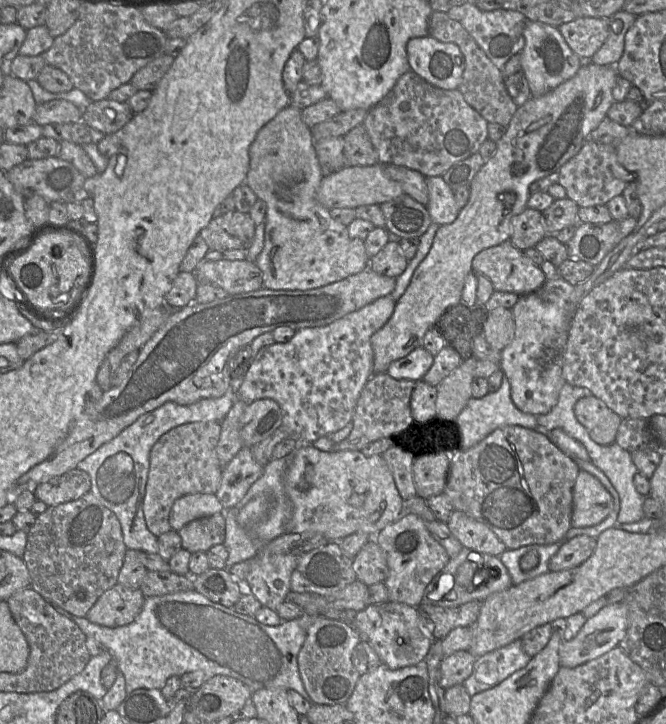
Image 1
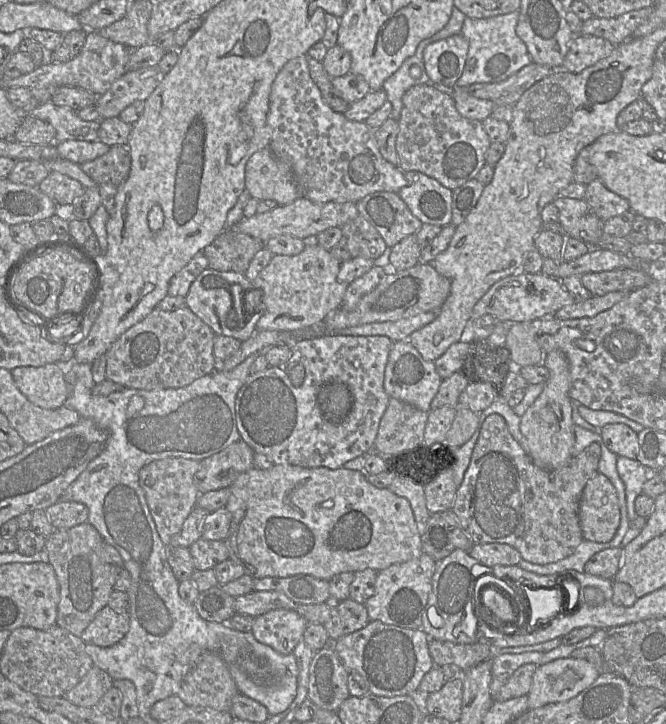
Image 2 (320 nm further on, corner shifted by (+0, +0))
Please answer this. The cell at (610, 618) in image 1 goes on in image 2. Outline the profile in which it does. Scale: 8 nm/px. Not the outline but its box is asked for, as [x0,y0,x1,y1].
[527,657,600,708]

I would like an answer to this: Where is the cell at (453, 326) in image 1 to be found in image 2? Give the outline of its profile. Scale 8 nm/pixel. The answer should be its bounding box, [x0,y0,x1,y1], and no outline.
[461,341,514,388]

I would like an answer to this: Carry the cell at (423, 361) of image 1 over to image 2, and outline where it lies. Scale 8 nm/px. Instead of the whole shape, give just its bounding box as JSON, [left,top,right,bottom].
[384,341,441,412]

